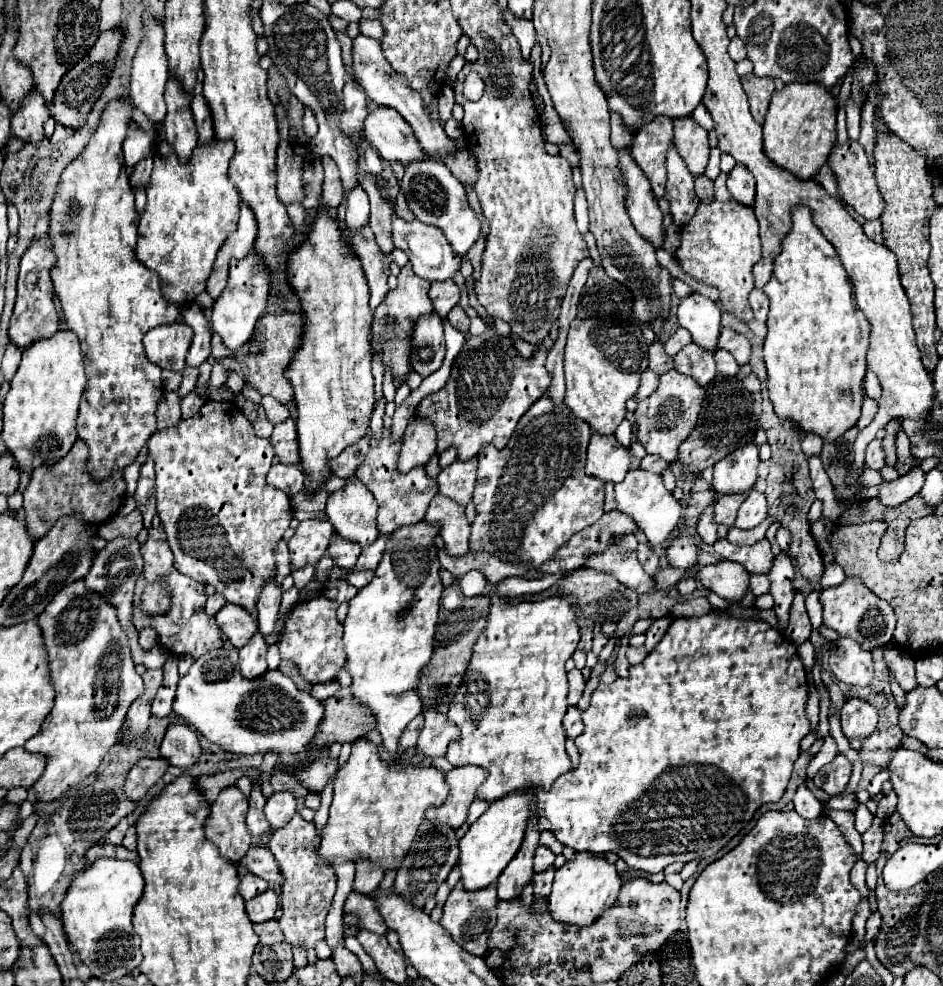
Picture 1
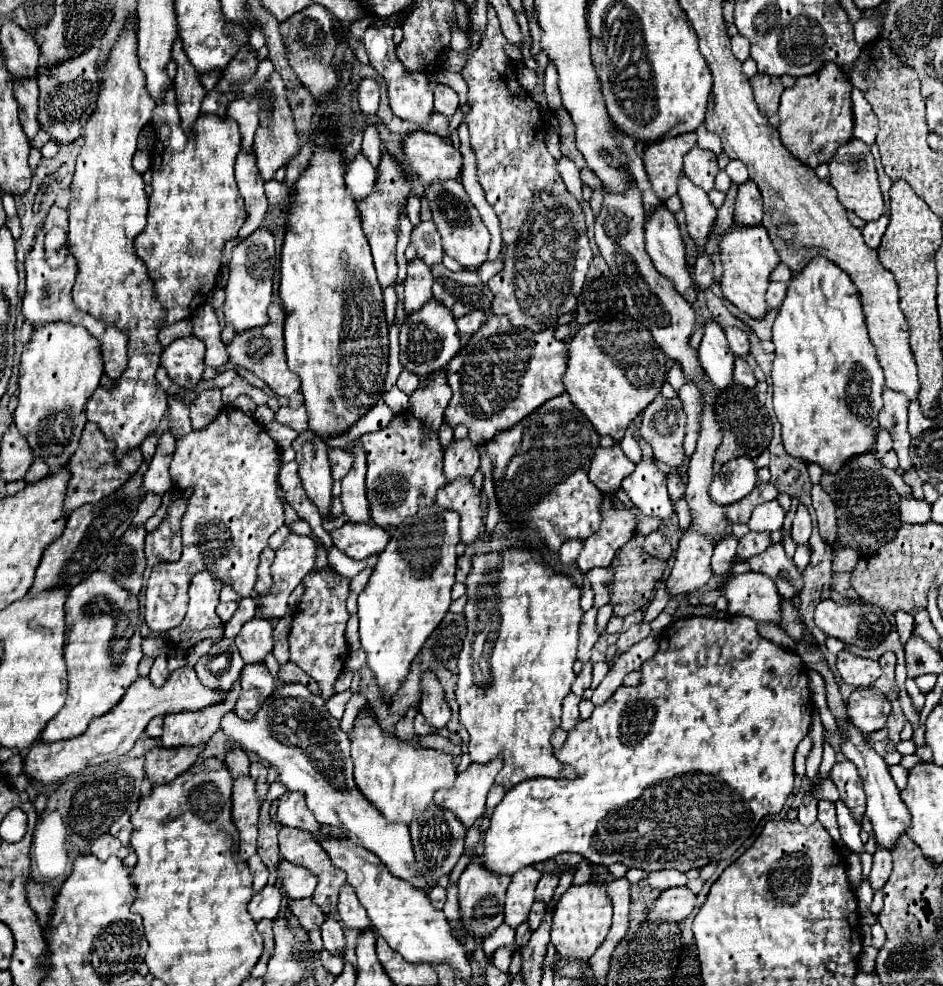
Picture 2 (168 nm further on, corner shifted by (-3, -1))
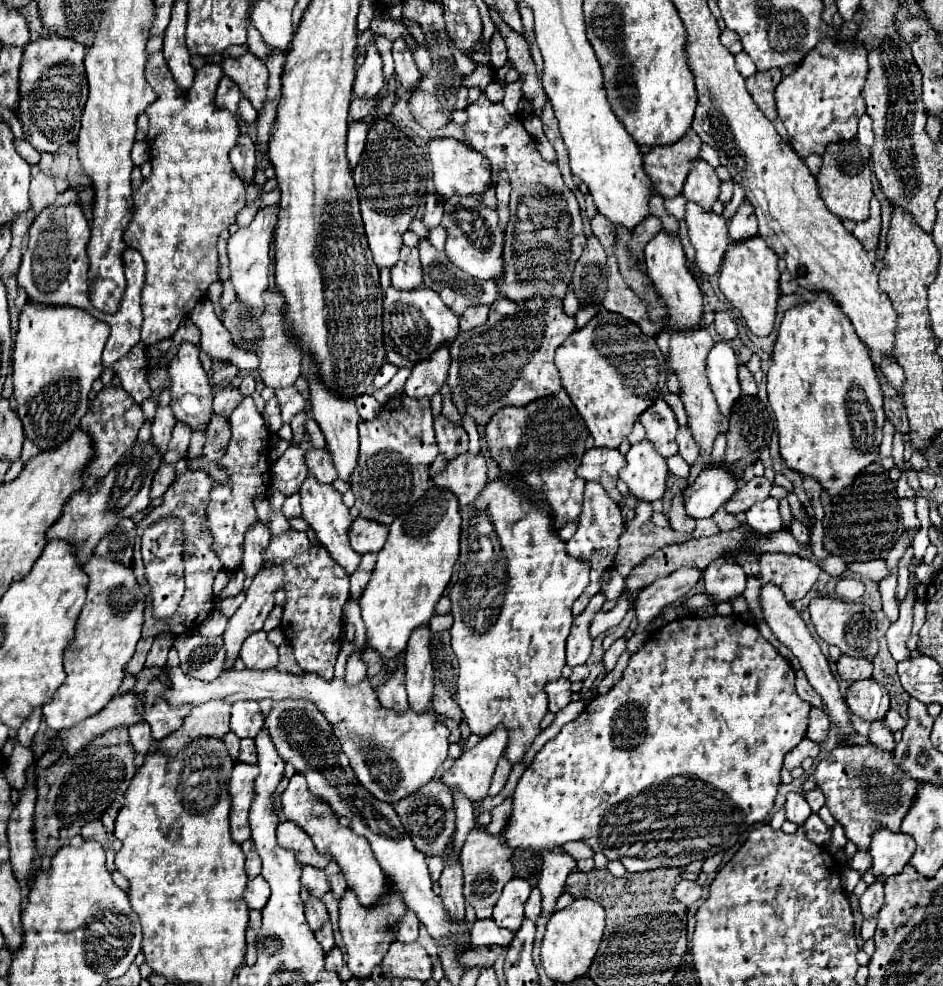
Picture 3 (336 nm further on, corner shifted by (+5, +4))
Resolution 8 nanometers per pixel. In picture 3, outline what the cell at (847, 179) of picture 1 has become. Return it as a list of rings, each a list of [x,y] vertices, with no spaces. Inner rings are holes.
[[[857,140],[829,144],[823,154],[823,166],[817,174],[819,196],[825,206],[837,214],[839,218],[847,218],[853,222],[863,222],[869,218],[869,200],[873,196],[871,186],[871,150]]]

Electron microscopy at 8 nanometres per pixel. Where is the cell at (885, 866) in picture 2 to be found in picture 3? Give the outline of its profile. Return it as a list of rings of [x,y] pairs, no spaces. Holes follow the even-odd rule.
[[[877,880],[875,884],[871,884],[865,894],[859,898],[861,902],[861,914],[863,918],[877,918],[881,906],[883,906],[883,884]]]

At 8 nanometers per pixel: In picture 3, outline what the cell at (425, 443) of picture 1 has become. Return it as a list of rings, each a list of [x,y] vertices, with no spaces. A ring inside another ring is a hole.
[[[441,344],[437,352],[433,352],[429,358],[421,360],[421,364],[415,364],[411,370],[411,376],[405,384],[407,396],[425,396],[431,398],[437,394],[447,378],[449,372],[449,348],[447,344]]]

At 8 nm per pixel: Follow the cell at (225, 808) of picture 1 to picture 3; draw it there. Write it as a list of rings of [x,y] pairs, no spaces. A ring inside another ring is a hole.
[[[237,762],[231,774],[229,782],[229,794],[231,794],[231,836],[237,844],[243,844],[245,840],[251,838],[251,828],[249,828],[249,808],[253,802],[253,782],[259,774],[257,764],[245,764]]]

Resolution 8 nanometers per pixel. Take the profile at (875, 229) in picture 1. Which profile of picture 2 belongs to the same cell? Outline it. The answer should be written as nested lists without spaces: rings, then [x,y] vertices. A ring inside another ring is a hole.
[[[883,215],[883,217],[875,219],[875,221],[869,221],[869,223],[863,227],[865,243],[867,243],[871,249],[877,249],[877,247],[879,247],[881,237],[883,237],[883,233],[885,233],[885,229],[887,229],[887,221],[889,221],[889,217]]]

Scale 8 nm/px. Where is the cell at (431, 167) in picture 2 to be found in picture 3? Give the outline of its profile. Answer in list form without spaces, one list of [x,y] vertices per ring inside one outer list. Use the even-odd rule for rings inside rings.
[[[437,138],[429,142],[429,154],[433,162],[433,182],[441,196],[445,198],[451,198],[455,194],[481,196],[487,188],[493,186],[489,160],[481,156],[477,150],[473,150],[471,146],[467,146],[465,142],[459,142],[455,138]]]

